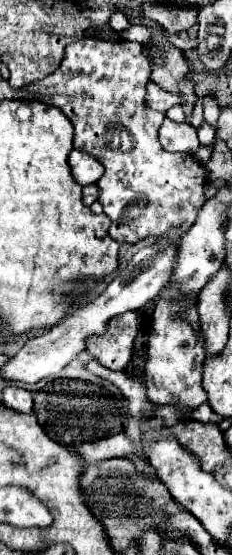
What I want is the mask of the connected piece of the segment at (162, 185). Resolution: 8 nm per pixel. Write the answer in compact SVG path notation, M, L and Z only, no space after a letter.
M81 39L71 43L65 49L65 59L61 67L45 77L39 83L27 85L29 93L47 95L51 105L57 105L75 125L75 147L87 149L93 153L105 167L103 177L97 181L101 193L99 203L103 211L111 219L109 235L117 243L137 243L143 239L159 239L169 227L181 227L185 233L205 205L205 187L207 187L207 171L197 159L189 153L169 153L159 145L157 129L161 127L165 115L145 107L145 85L149 83L151 65L143 55L143 47L131 41L99 41L99 39Z

